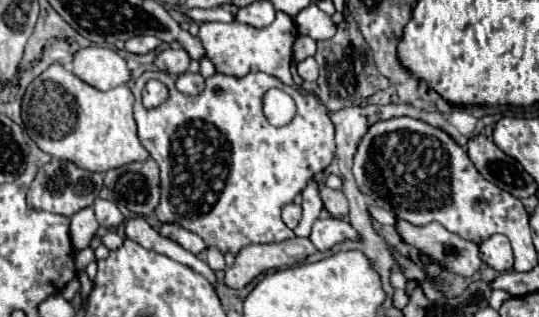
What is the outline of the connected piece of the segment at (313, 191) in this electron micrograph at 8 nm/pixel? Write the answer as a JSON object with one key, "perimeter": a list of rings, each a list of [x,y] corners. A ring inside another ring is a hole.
{"perimeter":[[[311,180],[311,182],[307,184],[307,188],[303,190],[301,208],[303,208],[303,216],[301,216],[301,222],[299,222],[297,228],[295,228],[295,234],[297,234],[297,236],[309,236],[313,222],[317,220],[319,212],[323,210],[323,202],[321,202],[321,198],[319,198],[319,186],[317,186],[315,180]]]}

